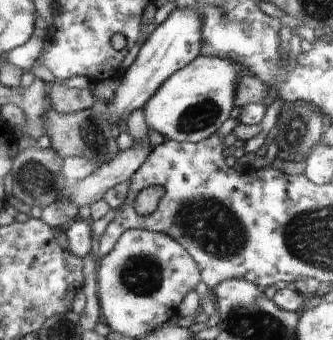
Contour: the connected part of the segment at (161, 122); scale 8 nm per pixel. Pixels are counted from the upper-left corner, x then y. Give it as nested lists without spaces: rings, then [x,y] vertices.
[[[199,55],[167,78],[144,104],[142,111],[146,124],[169,140],[201,142],[215,134],[230,117],[238,83],[249,75],[241,63],[223,57]]]

